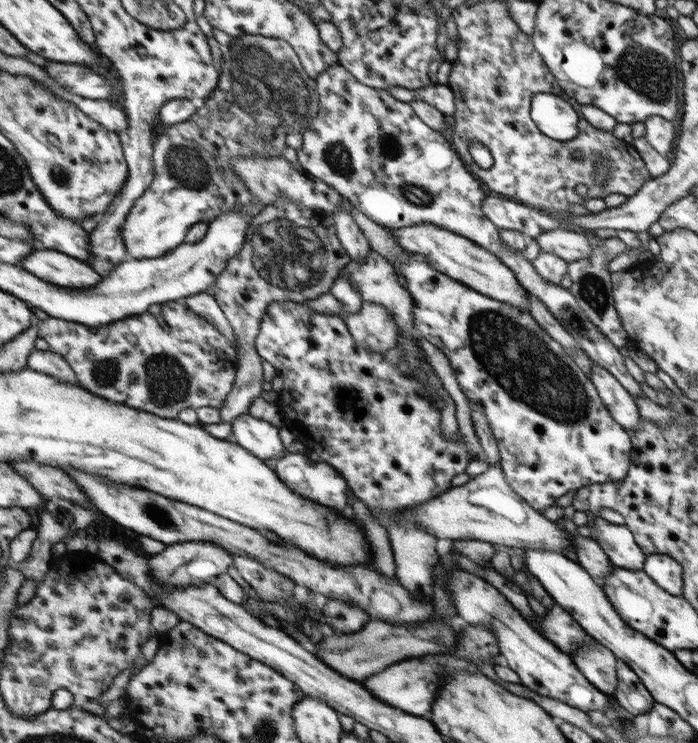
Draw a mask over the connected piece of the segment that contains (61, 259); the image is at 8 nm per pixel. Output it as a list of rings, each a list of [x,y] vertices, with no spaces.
[[[38,248],[24,258],[21,266],[47,282],[68,288],[92,289],[105,279],[91,263],[72,258],[64,251]]]

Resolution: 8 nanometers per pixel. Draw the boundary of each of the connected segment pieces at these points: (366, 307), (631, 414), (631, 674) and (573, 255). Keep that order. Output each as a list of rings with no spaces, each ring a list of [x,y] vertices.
[[[363,302],[360,310],[344,318],[354,342],[366,350],[386,353],[396,346],[399,329],[390,308],[380,302]]]
[[[594,363],[589,379],[595,384],[600,398],[624,430],[632,431],[632,429],[640,427],[641,416],[638,406],[636,406],[631,393],[615,375]]]
[[[625,663],[621,666],[617,666],[617,688],[612,694],[613,698],[618,700],[621,709],[625,709],[630,716],[638,716],[640,714],[646,714],[655,704],[655,700],[652,698],[650,691],[644,686],[644,683],[640,680],[640,677]]]
[[[566,229],[548,230],[535,237],[539,252],[550,252],[560,256],[566,262],[574,262],[582,257],[590,257],[592,242],[588,242],[588,236],[582,232]]]

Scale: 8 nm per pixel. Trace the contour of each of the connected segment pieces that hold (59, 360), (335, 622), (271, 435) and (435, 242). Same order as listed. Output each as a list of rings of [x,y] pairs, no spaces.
[[[35,350],[30,355],[30,368],[52,374],[56,378],[64,378],[64,382],[80,384],[77,372],[68,362],[68,359],[60,353],[50,350]]]
[[[332,598],[328,599],[322,610],[324,610],[326,624],[330,624],[334,628],[335,634],[349,635],[352,632],[361,630],[363,624],[371,619],[358,606]]]
[[[250,413],[235,420],[232,439],[264,460],[280,460],[289,454],[289,449],[282,442],[280,428]]]
[[[432,223],[395,228],[392,229],[392,235],[394,240],[400,244],[400,248],[404,248],[412,254],[420,254],[432,268],[436,268],[438,272],[446,274],[452,280],[463,283],[471,290],[488,295],[488,298],[516,306],[522,311],[530,310],[528,308],[528,291],[519,284],[511,267],[488,249],[472,242],[472,239],[464,238],[464,235],[456,234],[454,231]]]

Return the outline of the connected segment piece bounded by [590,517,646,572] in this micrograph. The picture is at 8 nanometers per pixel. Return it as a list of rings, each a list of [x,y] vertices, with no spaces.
[[[594,518],[594,528],[590,528],[590,538],[603,549],[614,567],[642,572],[646,556],[631,530],[625,525],[610,524],[602,518]]]

